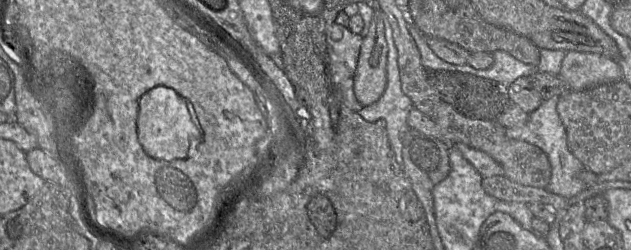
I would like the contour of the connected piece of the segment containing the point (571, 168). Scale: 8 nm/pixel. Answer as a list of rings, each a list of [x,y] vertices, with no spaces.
[[[559,96],[543,100],[540,106],[529,114],[525,125],[506,129],[506,135],[511,139],[533,144],[548,156],[552,173],[546,190],[558,194],[569,201],[585,189],[582,181],[578,179],[578,174],[585,167],[568,148],[566,129],[556,108],[558,100]]]

